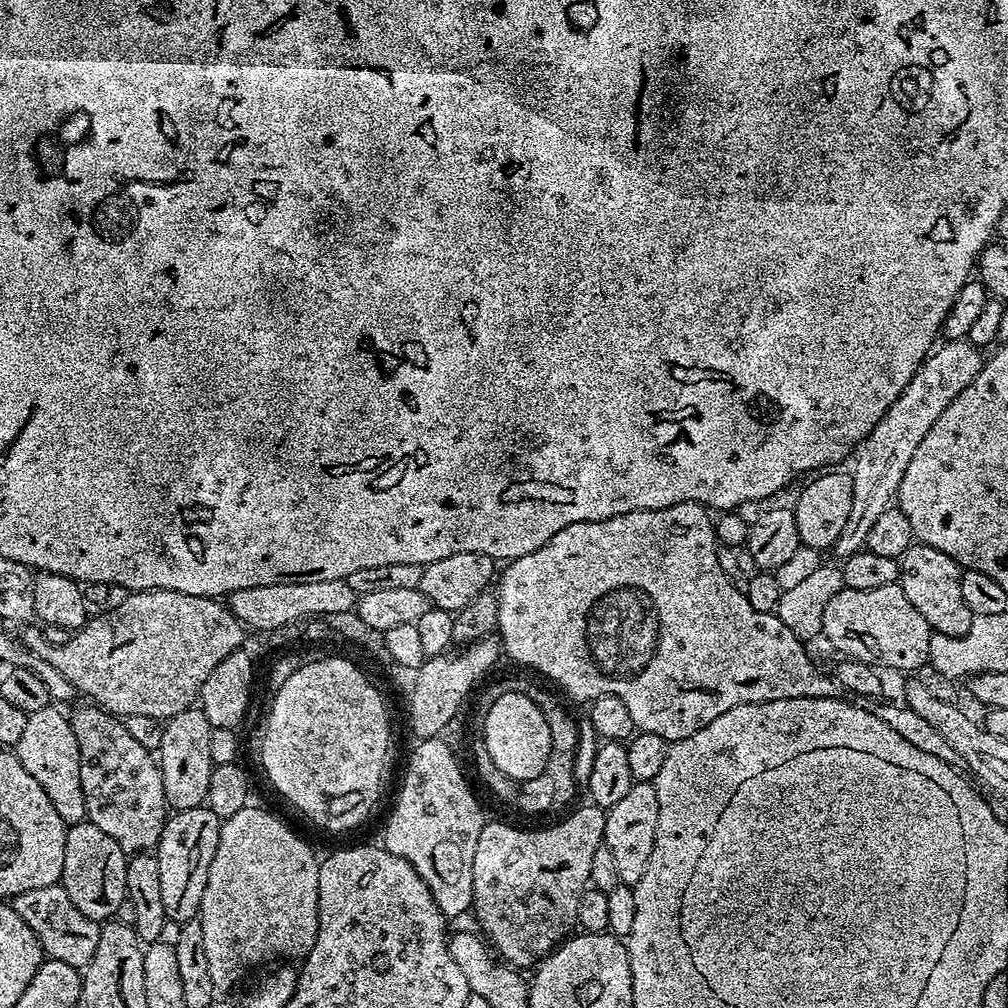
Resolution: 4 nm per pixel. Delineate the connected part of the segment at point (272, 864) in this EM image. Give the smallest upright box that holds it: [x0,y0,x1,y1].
[198,806,320,994]

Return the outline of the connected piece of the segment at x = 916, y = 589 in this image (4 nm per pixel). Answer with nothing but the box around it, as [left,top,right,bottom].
[898,542,973,636]

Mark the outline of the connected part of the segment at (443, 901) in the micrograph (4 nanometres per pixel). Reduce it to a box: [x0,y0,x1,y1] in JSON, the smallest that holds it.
[382,736,485,917]

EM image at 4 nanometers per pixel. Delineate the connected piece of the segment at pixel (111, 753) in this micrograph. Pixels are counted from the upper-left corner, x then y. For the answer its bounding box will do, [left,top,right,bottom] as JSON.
[70,702,166,854]

